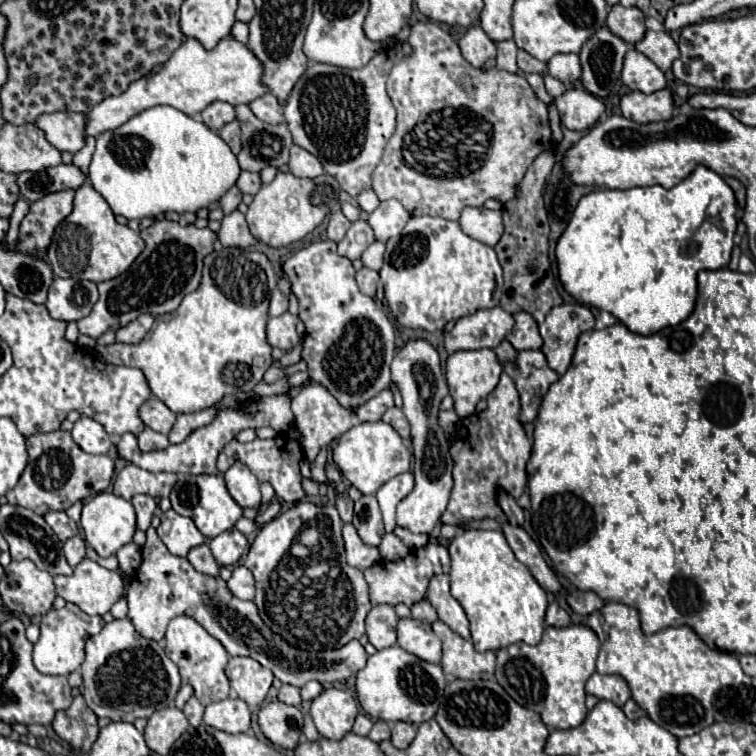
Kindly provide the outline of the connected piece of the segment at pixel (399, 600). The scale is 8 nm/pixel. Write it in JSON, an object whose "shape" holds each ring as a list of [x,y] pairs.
{"shape":[[[431,538],[429,544],[422,547],[421,550],[411,550],[409,556],[397,560],[397,562],[377,562],[371,568],[367,568],[365,580],[369,585],[369,596],[371,604],[415,604],[425,598],[427,584],[433,574],[449,573],[450,556],[447,546],[440,544],[437,539]]]}

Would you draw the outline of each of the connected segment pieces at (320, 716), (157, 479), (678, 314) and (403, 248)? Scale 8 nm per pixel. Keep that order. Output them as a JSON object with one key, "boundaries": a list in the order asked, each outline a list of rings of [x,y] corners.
{"boundaries":[[[[339,688],[323,690],[309,710],[319,734],[329,740],[341,740],[351,730],[357,712],[355,698]]],[[[127,464],[113,482],[113,494],[131,500],[135,494],[149,494],[153,498],[169,496],[177,474],[173,472],[149,472],[135,464]]],[[[697,166],[691,176],[673,188],[659,184],[629,190],[593,190],[585,194],[557,240],[555,256],[559,280],[579,304],[607,310],[631,332],[649,336],[667,326],[683,322],[696,304],[695,278],[699,270],[725,268],[731,258],[733,234],[737,228],[737,202],[725,180],[705,166]]],[[[413,216],[399,238],[387,242],[383,268],[385,300],[395,320],[413,330],[435,332],[449,320],[473,314],[481,308],[495,308],[501,296],[503,270],[491,246],[469,238],[453,220]]]]}

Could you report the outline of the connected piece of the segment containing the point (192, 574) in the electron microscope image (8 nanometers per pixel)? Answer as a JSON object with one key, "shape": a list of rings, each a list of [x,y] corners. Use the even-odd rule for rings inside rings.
{"shape":[[[153,526],[147,530],[147,542],[141,548],[141,556],[141,566],[137,568],[127,592],[127,618],[133,622],[135,630],[149,640],[163,640],[167,624],[175,616],[185,614],[195,618],[211,636],[215,636],[231,656],[253,658],[261,666],[269,668],[273,676],[279,678],[283,684],[291,684],[297,688],[301,688],[309,680],[319,680],[321,684],[345,682],[349,676],[357,674],[367,662],[367,654],[359,640],[351,640],[337,650],[321,652],[303,652],[289,646],[281,636],[273,634],[263,624],[257,614],[257,606],[251,600],[239,600],[229,592],[221,576],[205,576],[197,572],[187,558],[169,554]]]}

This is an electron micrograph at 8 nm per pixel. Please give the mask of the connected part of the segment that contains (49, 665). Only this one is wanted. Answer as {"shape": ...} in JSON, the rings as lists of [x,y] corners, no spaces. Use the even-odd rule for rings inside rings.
{"shape":[[[65,604],[61,610],[51,610],[41,620],[41,636],[35,644],[33,662],[41,674],[71,674],[85,658],[85,642],[105,626],[101,616],[89,616],[75,604]]]}

